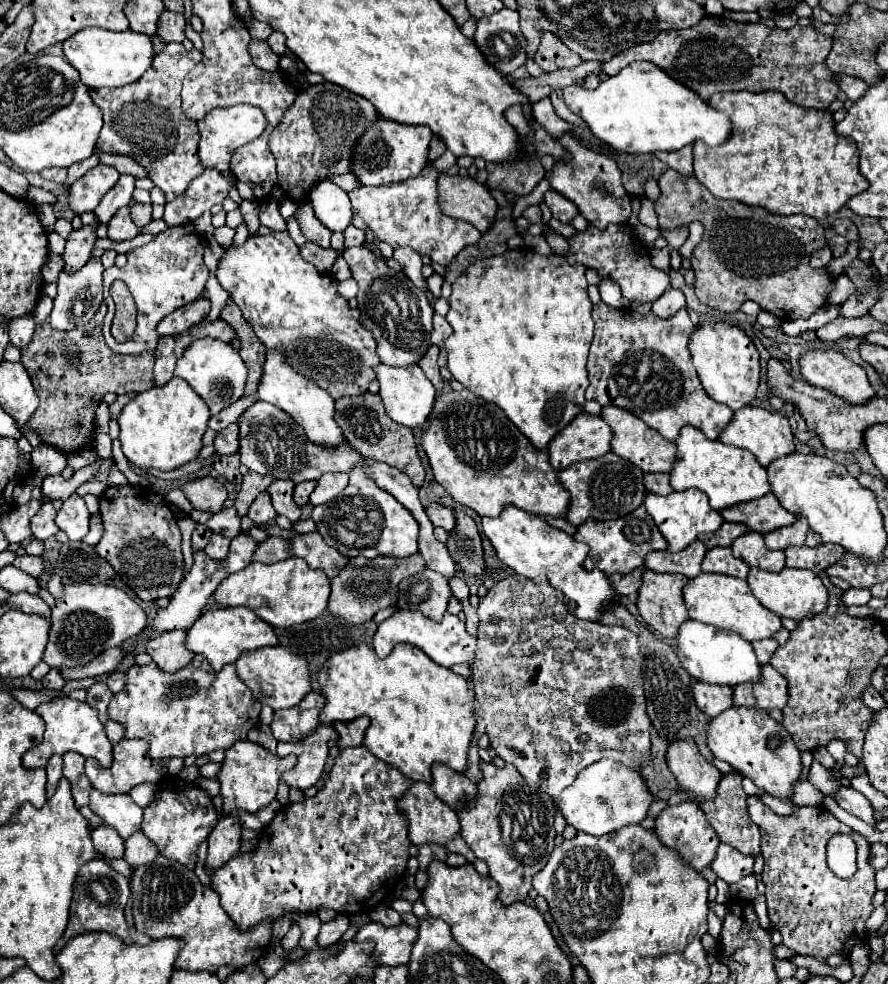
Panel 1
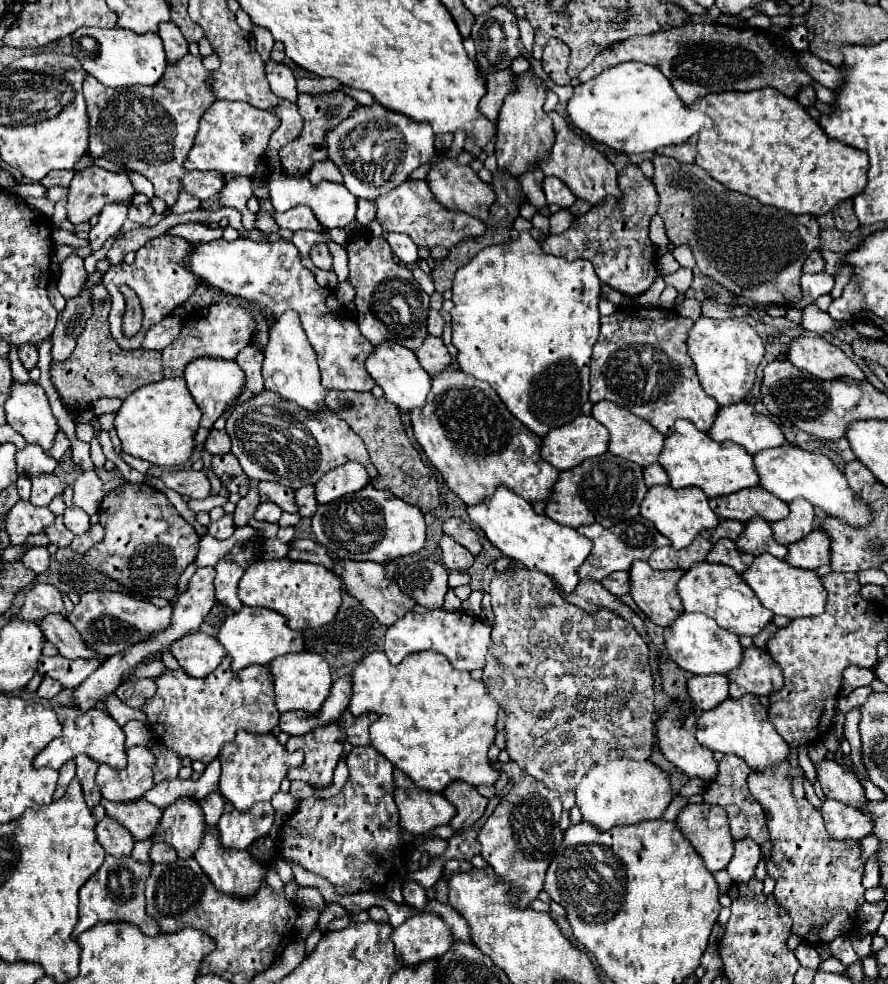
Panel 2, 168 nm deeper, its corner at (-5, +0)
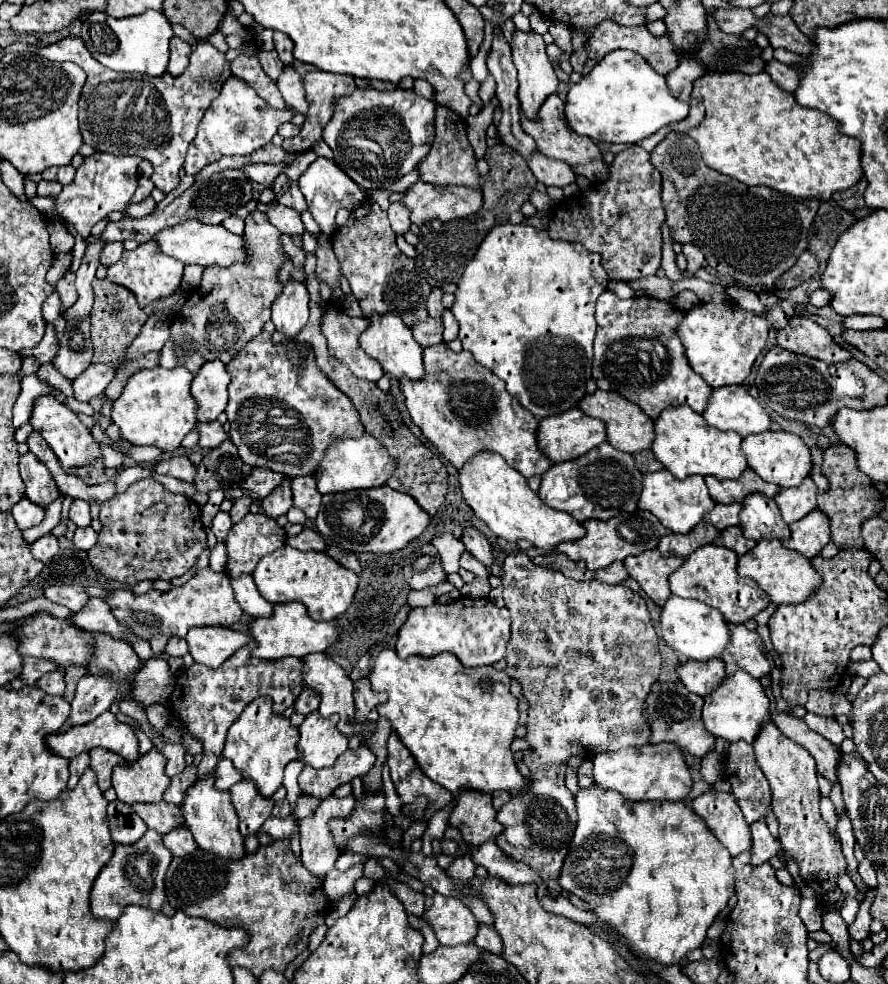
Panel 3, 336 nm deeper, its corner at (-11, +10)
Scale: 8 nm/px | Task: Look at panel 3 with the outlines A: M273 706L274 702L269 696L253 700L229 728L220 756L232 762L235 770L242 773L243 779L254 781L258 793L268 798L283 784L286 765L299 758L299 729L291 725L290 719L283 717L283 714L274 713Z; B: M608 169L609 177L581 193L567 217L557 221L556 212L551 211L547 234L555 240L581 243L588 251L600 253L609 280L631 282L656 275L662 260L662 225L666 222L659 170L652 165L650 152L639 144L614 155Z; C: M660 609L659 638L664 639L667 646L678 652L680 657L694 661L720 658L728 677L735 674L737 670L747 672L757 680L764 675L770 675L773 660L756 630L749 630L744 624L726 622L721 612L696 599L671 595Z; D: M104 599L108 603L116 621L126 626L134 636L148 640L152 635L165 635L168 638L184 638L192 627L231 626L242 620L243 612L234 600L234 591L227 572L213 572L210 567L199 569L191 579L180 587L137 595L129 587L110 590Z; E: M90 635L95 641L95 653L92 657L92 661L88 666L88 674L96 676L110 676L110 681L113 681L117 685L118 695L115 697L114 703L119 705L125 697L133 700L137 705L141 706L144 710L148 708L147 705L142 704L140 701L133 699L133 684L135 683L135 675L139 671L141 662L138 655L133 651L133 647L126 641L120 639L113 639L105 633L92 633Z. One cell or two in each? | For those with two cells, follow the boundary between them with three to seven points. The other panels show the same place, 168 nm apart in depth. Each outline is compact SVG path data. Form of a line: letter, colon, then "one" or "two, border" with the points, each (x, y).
A: one
B: one
C: two, border (728, 623), (727, 627), (730, 636), (720, 657)
D: one
E: one

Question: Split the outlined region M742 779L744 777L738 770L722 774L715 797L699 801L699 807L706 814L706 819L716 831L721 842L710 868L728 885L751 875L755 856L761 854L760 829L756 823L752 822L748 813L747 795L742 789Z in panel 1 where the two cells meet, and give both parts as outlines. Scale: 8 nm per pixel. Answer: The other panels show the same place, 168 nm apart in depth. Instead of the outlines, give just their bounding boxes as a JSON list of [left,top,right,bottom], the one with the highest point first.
[[699,770,761,856],[710,842,755,885]]

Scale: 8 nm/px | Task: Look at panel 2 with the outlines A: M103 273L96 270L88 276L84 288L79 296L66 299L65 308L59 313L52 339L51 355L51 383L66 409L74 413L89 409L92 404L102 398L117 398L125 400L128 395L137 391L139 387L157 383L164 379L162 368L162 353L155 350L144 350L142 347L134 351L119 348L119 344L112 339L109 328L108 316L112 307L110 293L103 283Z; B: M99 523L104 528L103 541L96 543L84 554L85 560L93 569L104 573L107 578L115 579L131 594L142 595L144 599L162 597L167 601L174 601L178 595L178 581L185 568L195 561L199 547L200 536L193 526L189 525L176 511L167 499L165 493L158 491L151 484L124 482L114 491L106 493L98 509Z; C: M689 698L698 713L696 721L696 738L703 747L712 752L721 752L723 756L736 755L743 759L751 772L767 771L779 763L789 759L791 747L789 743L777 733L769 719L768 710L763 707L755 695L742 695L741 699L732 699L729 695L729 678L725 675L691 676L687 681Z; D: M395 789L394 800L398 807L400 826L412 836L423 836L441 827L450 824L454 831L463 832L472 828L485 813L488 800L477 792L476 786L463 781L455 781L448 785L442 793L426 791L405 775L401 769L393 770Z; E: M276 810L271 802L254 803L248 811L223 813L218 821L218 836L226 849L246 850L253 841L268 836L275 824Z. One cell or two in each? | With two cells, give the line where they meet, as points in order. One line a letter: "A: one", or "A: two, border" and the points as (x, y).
A: two, border (101, 284), (91, 289), (92, 314), (76, 337), (70, 355), (61, 361), (53, 360)
B: one
C: two, border (729, 697), (712, 708), (699, 712)
D: two, border (442, 792), (455, 807), (455, 814), (449, 821), (450, 823)
E: one

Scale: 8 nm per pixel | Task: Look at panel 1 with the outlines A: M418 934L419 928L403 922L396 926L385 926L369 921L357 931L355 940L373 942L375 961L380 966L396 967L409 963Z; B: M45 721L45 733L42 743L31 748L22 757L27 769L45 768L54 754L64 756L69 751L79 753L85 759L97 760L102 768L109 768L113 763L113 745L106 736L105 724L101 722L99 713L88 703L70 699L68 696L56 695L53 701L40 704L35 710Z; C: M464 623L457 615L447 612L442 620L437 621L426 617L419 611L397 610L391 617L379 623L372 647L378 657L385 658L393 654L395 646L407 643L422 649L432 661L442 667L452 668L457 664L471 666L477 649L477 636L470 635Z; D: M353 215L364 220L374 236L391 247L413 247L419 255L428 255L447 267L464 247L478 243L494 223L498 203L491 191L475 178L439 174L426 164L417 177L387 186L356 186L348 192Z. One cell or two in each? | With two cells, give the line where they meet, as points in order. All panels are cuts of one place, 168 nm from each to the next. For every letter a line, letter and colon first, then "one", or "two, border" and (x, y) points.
A: one
B: one
C: one
D: two, border (439, 174), (436, 179), (436, 201), (439, 208), (448, 216), (470, 222), (482, 233)

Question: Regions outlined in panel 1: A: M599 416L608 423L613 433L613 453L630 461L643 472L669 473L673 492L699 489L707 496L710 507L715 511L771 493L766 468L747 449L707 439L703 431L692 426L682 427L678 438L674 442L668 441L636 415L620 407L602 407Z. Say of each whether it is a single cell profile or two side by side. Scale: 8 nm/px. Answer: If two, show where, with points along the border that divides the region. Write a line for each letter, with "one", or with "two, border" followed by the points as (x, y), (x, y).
A: two, border (674, 442), (674, 460), (669, 472)

